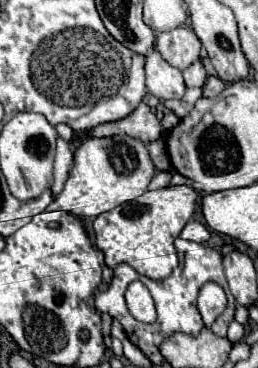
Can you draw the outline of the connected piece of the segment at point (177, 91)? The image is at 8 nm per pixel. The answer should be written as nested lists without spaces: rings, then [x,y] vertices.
[[[157,50],[145,56],[145,74],[147,74],[147,90],[161,102],[167,98],[181,98],[185,94],[181,70],[167,64]]]

